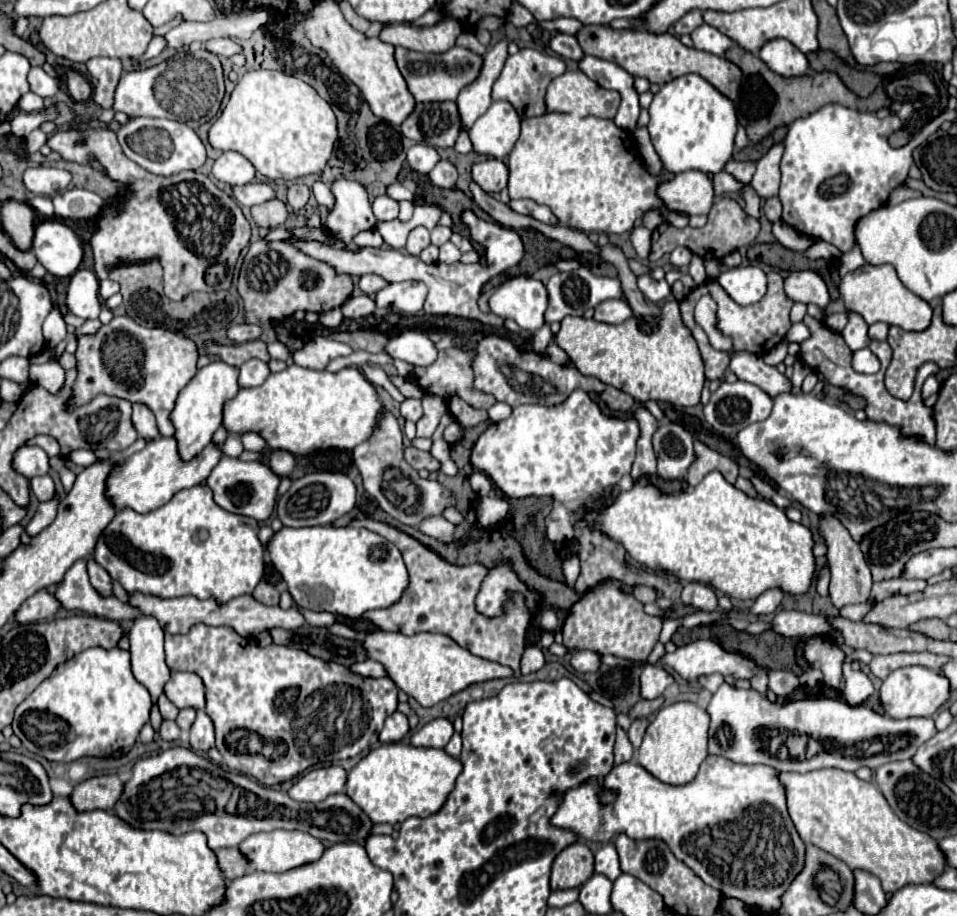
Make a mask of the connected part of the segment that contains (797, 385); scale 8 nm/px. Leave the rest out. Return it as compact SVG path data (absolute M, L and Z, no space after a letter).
M797 359L797 363L793 365L793 379L791 379L793 385L791 385L791 393L799 393L799 391L801 391L801 381L805 379L805 375L807 375L809 371L811 371L811 369L809 369L803 361Z

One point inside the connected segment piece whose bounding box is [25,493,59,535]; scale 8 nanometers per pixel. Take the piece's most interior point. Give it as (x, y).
(47, 510)

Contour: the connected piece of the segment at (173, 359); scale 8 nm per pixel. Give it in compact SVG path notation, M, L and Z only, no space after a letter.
M115 315L109 325L103 325L95 335L79 337L77 349L79 377L73 387L75 405L87 403L97 393L117 395L131 403L145 403L157 417L157 427L163 437L173 437L171 409L175 407L179 391L197 373L197 345L167 329L147 329L129 317Z

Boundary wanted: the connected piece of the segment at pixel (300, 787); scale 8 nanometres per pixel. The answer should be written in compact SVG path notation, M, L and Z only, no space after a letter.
M339 765L321 767L305 773L291 789L289 797L295 801L323 801L333 793L343 793L347 783L347 771Z

